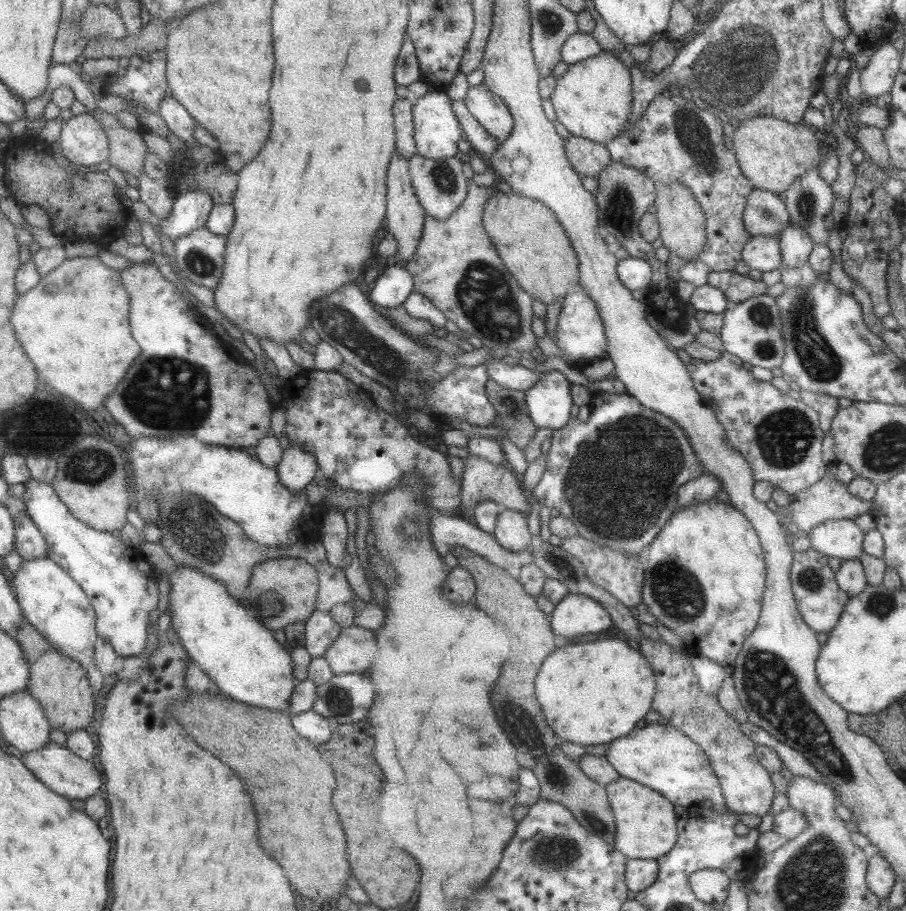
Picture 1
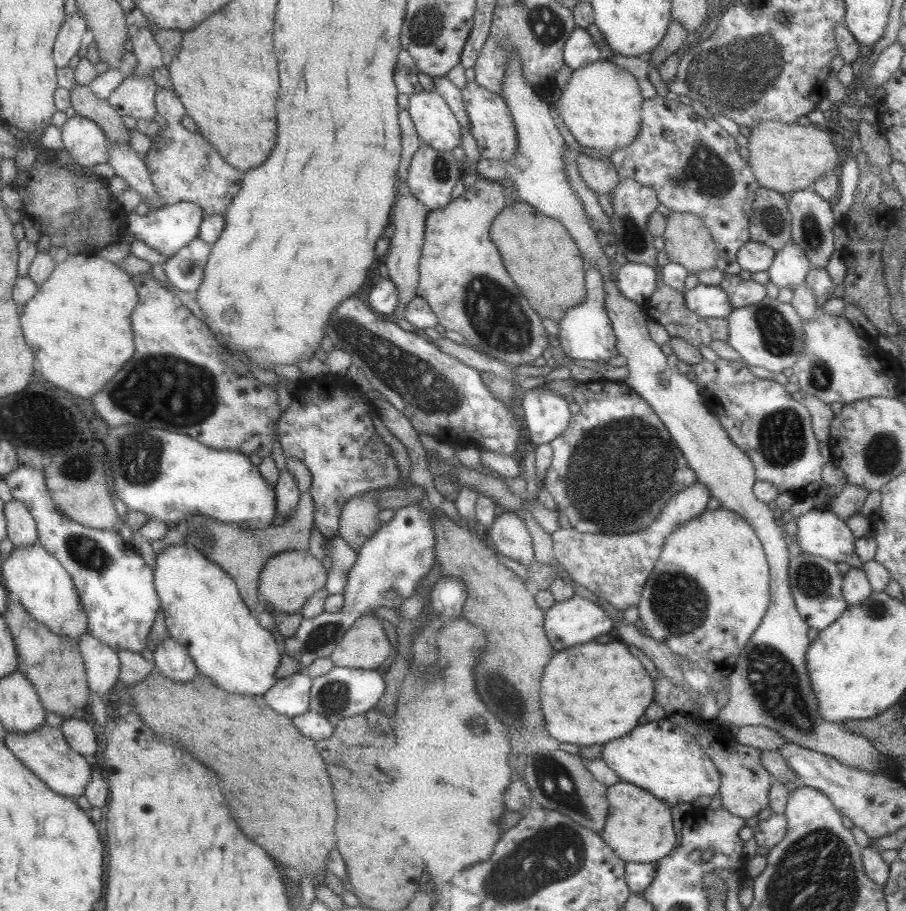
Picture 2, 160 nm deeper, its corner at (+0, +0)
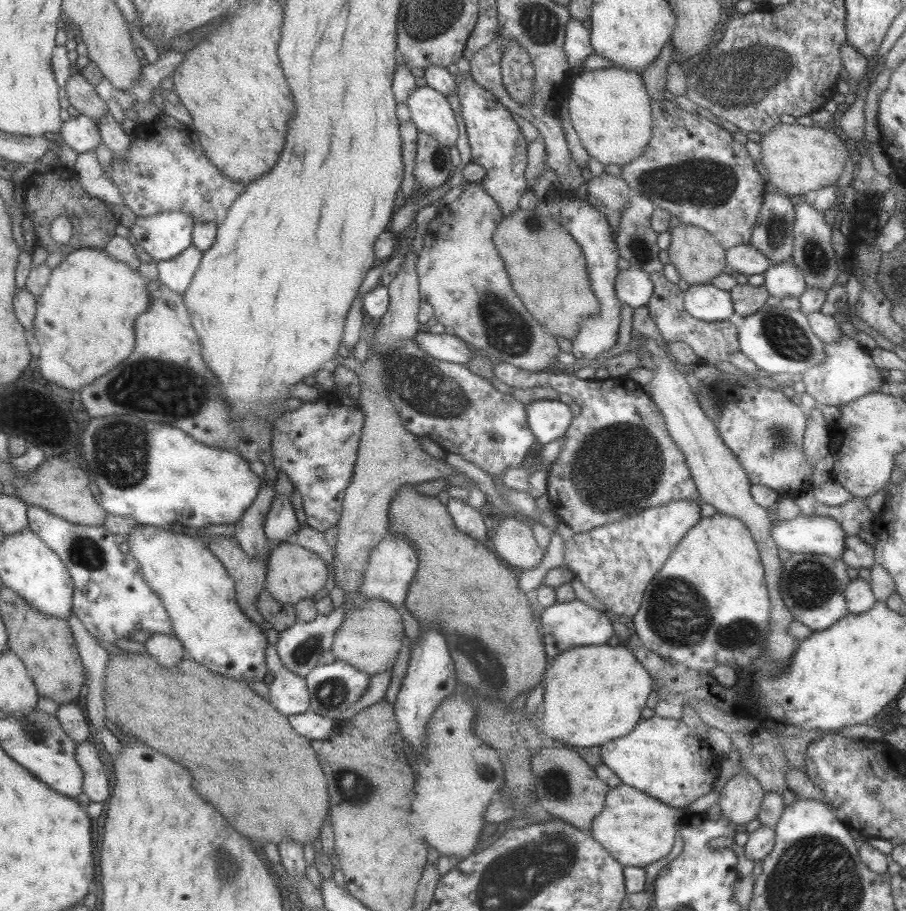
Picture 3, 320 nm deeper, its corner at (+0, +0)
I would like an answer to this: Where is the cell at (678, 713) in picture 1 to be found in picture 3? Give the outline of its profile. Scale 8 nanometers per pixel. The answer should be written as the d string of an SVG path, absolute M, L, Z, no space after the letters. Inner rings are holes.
M742 766L724 785L718 797L719 810L733 824L747 824L756 818L764 796L761 786Z

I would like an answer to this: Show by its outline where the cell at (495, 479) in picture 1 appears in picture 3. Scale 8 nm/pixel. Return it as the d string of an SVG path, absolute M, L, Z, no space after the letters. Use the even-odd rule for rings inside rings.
M456 498L449 499L445 504L449 516L453 519L454 525L473 540L481 543L489 542L490 532L485 527L481 514L472 508L469 502L461 502Z

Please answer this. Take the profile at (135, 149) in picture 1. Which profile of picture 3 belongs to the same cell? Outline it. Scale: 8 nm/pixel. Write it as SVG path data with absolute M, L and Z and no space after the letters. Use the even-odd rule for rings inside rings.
M79 72L70 75L64 89L71 106L81 115L98 121L107 113L105 101L97 96L94 86L87 82Z

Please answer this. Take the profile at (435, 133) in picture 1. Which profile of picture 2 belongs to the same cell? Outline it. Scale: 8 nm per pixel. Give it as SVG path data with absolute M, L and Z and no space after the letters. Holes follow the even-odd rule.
M436 91L411 93L406 109L423 143L439 152L460 146L460 124Z

